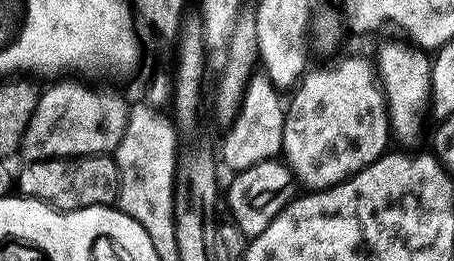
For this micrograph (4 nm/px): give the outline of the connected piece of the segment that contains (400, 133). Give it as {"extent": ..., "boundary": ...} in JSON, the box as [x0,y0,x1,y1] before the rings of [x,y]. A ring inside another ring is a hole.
{"extent":[376,41,431,145],"boundary":[[[390,41],[378,49],[376,72],[382,96],[386,100],[386,114],[390,120],[390,131],[393,140],[402,145],[414,145],[422,137],[422,124],[428,117],[430,96],[431,58],[423,50],[413,44],[401,45],[398,41]]]}

